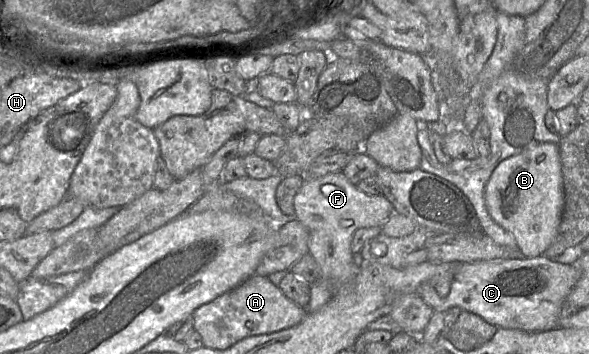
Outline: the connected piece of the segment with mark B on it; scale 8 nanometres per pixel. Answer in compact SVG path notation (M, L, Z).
M541 143L502 161L486 184L485 202L492 219L514 236L523 257L543 255L556 238L565 204L559 145Z

